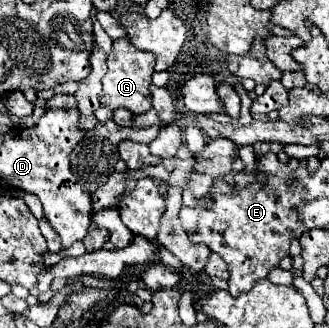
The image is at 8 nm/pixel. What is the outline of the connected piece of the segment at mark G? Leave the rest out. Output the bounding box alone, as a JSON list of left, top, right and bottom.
[101,38,153,114]

